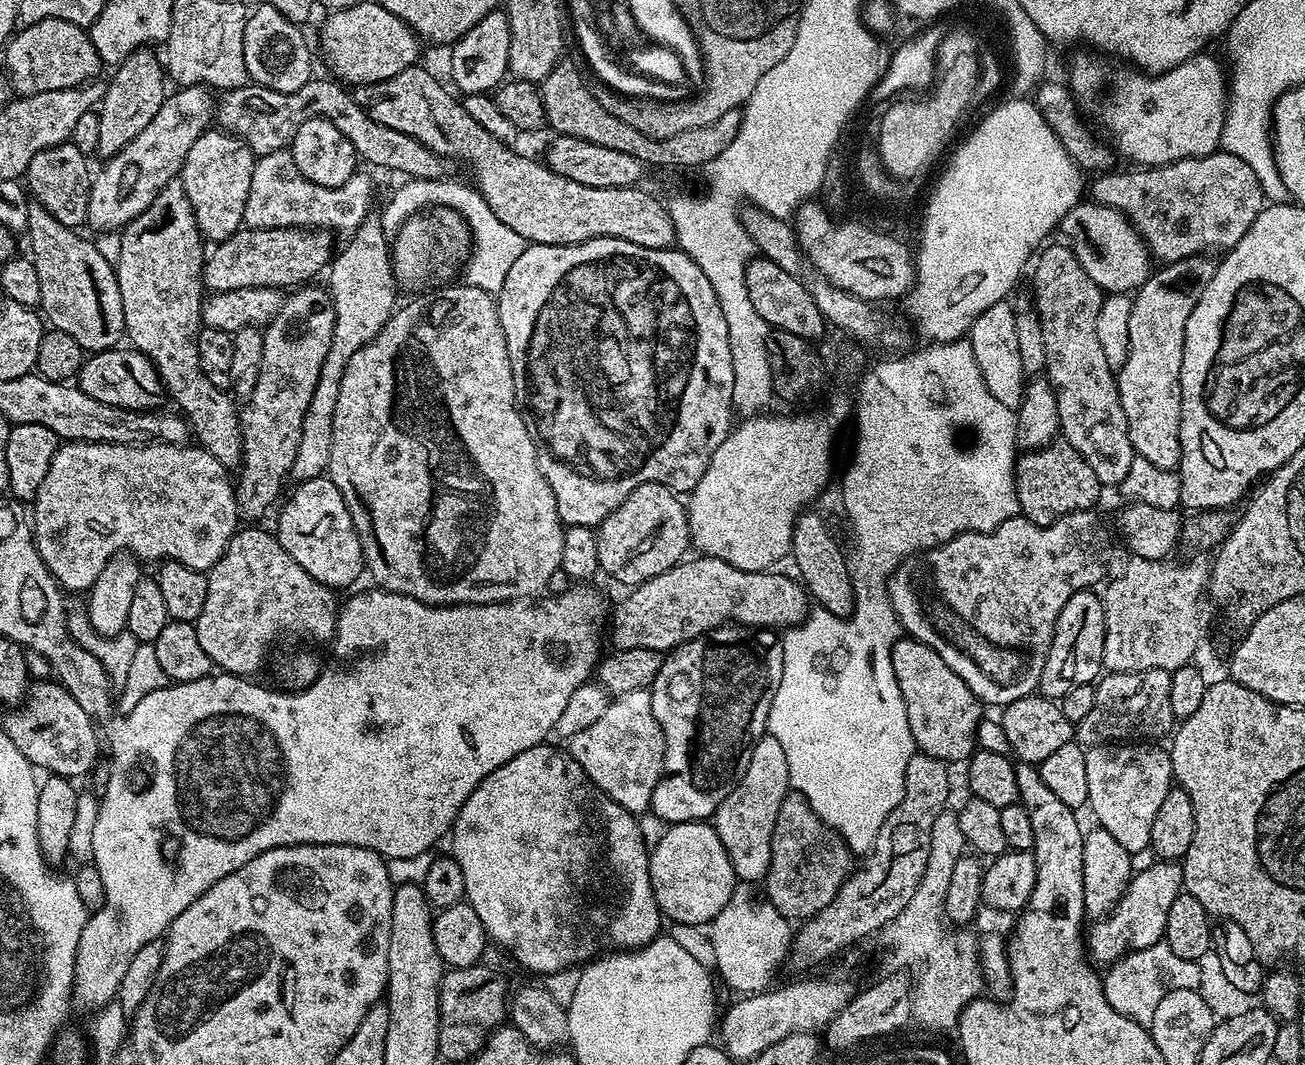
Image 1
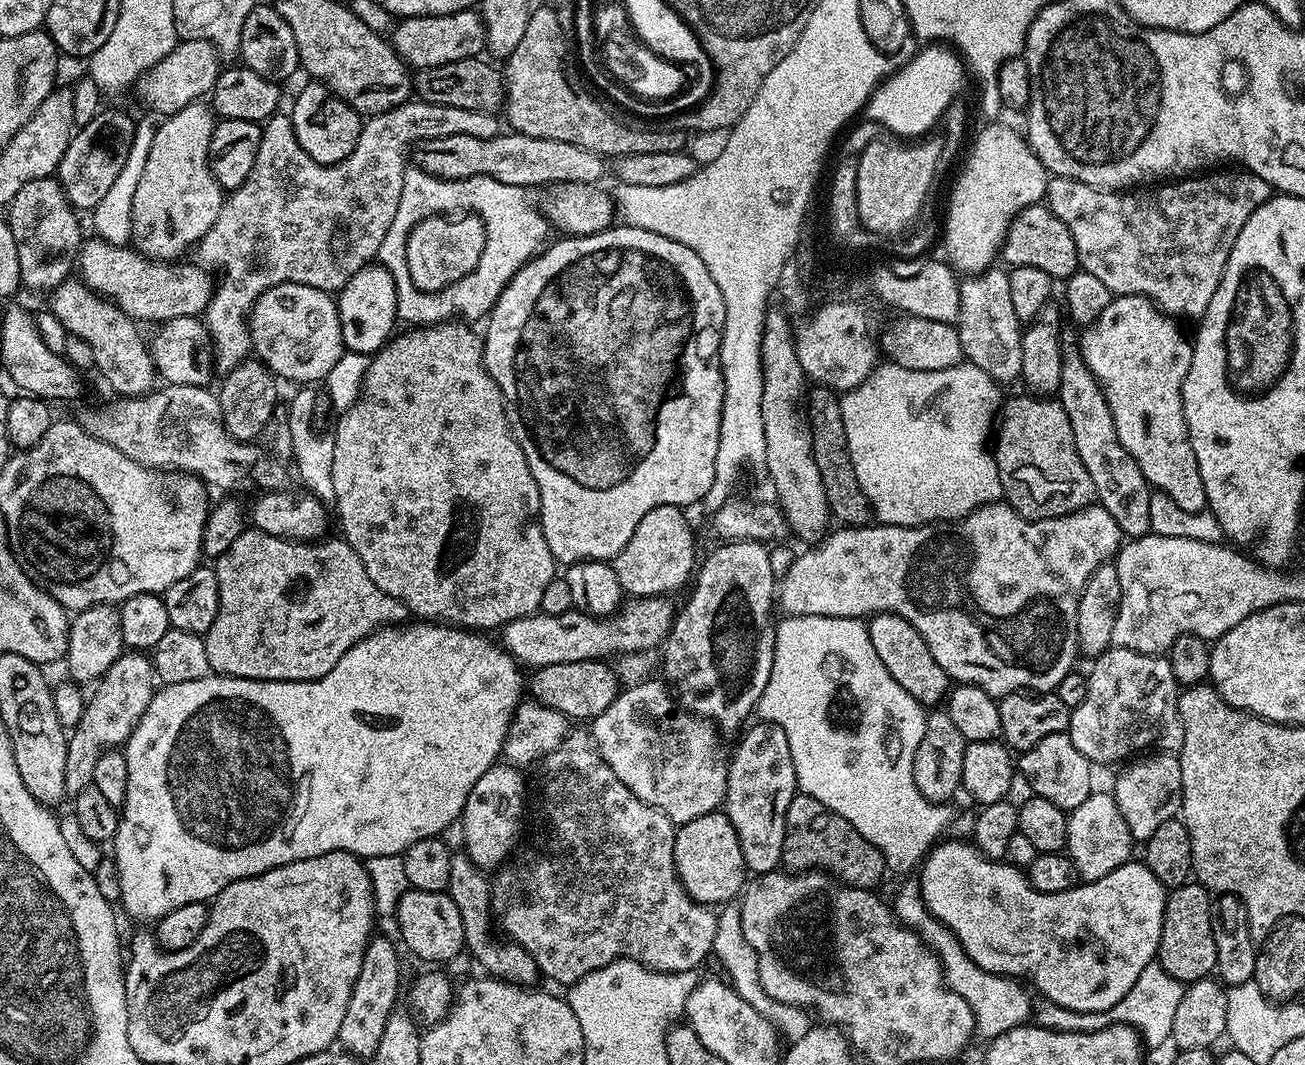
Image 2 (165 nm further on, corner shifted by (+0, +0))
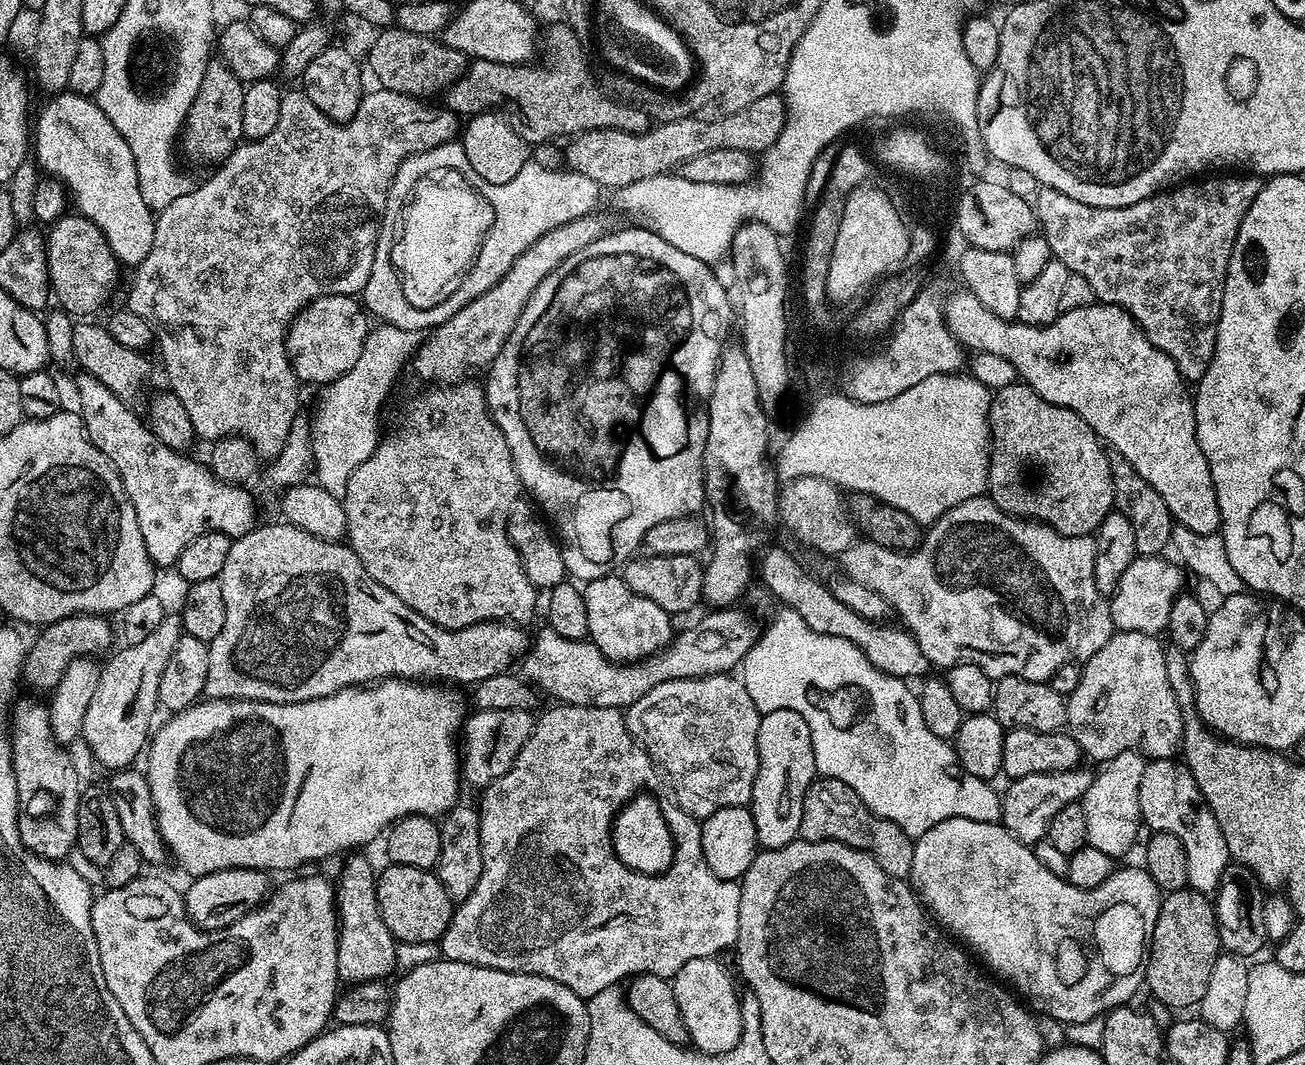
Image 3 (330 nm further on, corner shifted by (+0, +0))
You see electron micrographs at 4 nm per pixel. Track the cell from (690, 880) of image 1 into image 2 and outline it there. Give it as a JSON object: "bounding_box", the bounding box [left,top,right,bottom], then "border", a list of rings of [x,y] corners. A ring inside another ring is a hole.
{"bounding_box":[674,811,746,905],"border":[[[723,811],[702,814],[702,818],[694,818],[677,827],[674,862],[682,886],[688,891],[690,898],[694,898],[699,904],[727,905],[735,901],[735,896],[737,895],[737,899],[745,887],[746,869],[742,858],[742,846],[738,842],[738,834],[730,818],[724,815]]]}

